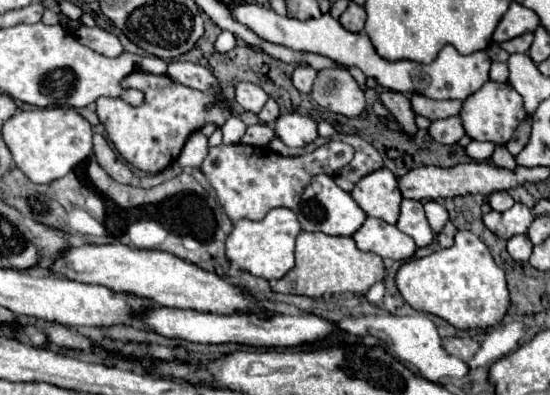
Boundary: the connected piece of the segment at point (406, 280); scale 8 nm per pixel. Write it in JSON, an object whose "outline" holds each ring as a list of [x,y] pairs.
{"outline":[[[458,231],[454,237],[454,245],[448,249],[438,249],[438,251],[422,257],[422,259],[406,261],[396,273],[396,287],[410,307],[438,315],[456,329],[492,327],[492,325],[502,321],[502,317],[508,309],[508,303],[510,303],[504,271],[494,263],[488,247],[470,231]]]}

